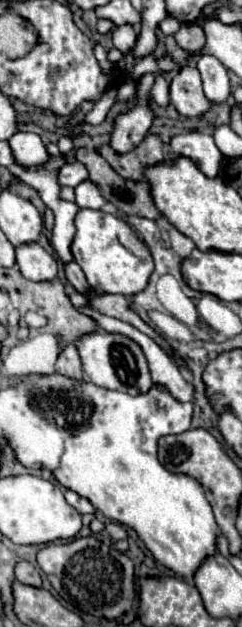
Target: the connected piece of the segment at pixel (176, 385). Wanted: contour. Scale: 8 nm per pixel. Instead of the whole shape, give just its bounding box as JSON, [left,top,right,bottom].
[66,284,192,402]

